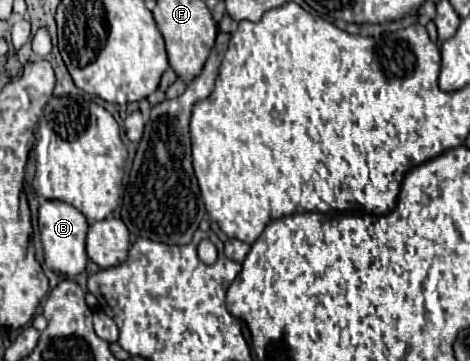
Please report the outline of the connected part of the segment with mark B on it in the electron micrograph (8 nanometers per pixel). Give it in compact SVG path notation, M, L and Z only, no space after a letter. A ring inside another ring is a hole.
M42 200L40 214L38 214L38 226L44 246L44 262L46 266L56 274L66 274L70 278L82 274L86 270L88 256L86 253L86 236L88 222L82 212L78 212L74 206L60 202L60 200Z

